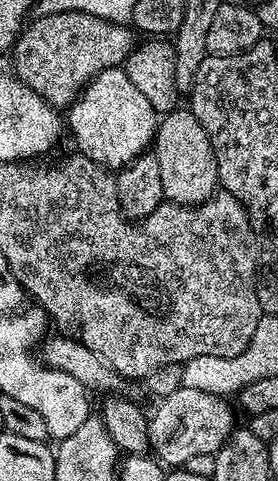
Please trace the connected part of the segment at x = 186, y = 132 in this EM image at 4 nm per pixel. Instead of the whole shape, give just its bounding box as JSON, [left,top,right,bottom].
[155,106,218,204]

